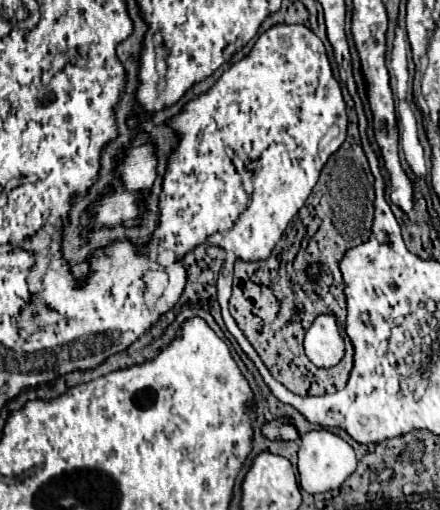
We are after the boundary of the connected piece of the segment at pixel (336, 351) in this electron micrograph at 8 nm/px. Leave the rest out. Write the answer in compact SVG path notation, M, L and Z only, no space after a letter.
M320 315L308 329L304 337L304 351L306 357L322 369L336 367L346 349L344 349L344 339L340 335L340 327L336 317L332 315Z

